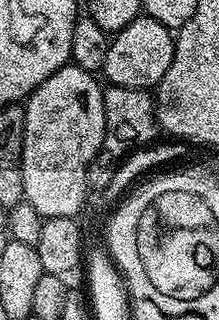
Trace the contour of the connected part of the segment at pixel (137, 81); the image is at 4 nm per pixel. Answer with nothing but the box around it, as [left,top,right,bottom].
[102,17,176,90]

